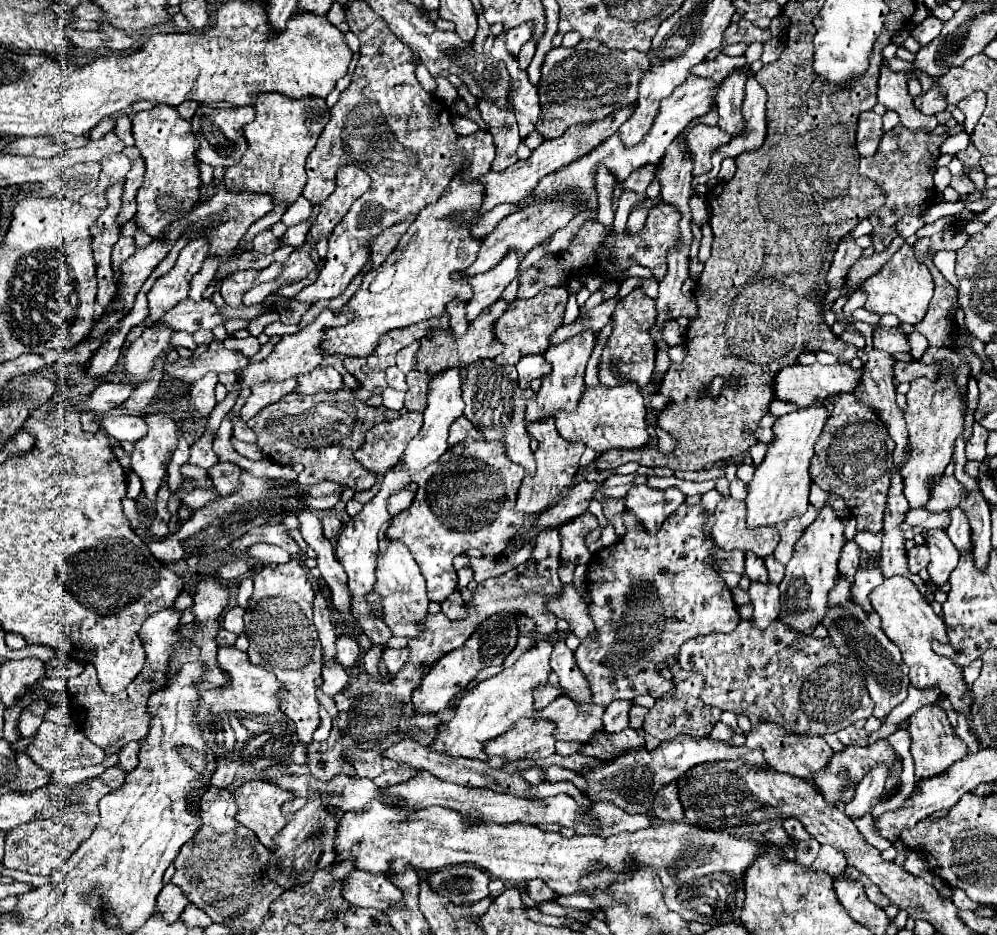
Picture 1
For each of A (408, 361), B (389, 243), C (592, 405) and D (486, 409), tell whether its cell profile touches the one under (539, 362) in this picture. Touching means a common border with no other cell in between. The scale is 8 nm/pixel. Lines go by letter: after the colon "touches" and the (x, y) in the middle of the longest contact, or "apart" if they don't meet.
A: apart
B: apart
C: apart
D: touches (518, 380)

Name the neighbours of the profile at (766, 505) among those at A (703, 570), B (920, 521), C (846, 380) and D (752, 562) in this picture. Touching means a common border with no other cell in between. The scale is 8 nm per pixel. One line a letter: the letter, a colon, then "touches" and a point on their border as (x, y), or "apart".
A: apart
B: apart
C: touches (813, 401)
D: apart

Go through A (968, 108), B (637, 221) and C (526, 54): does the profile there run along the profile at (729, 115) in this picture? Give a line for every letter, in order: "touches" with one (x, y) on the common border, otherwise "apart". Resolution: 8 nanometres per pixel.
A: apart
B: apart
C: apart

